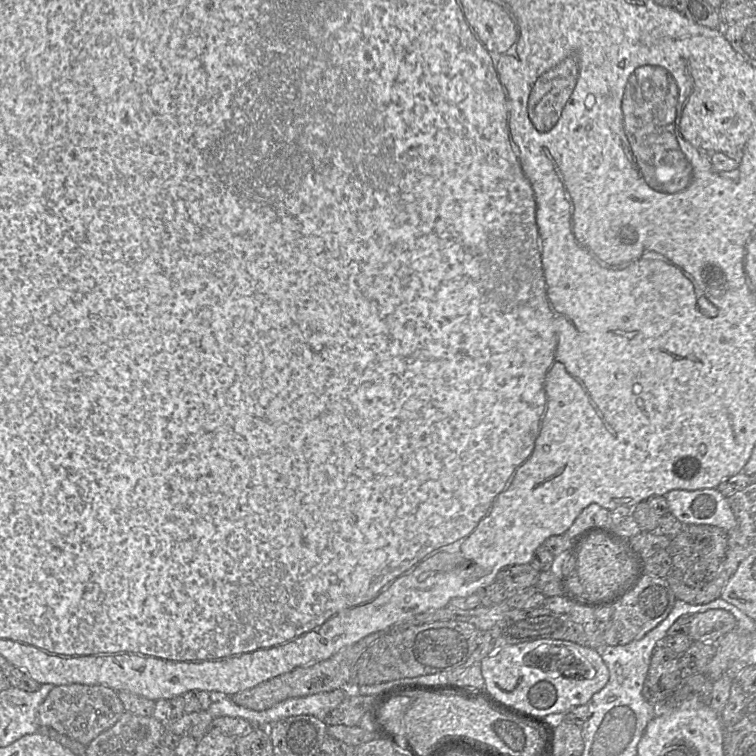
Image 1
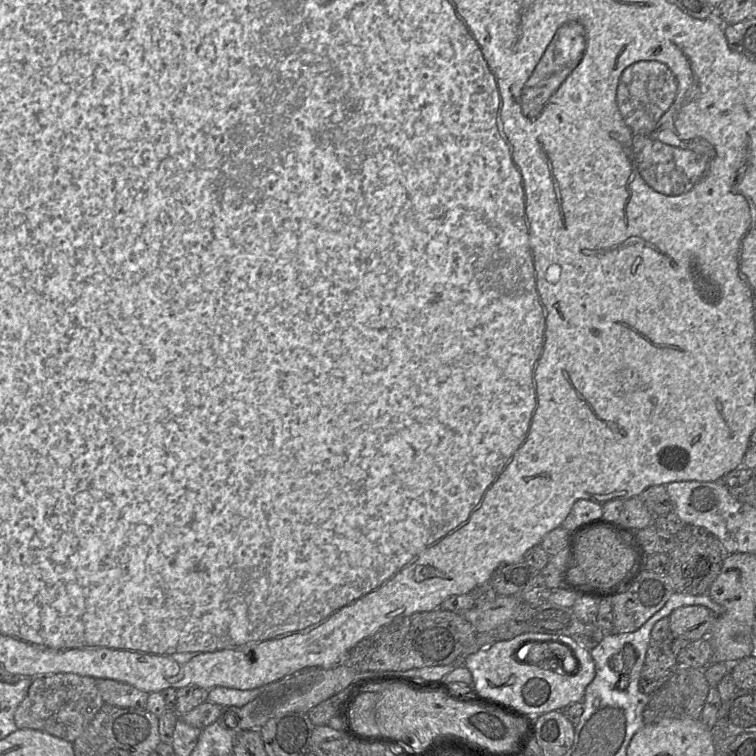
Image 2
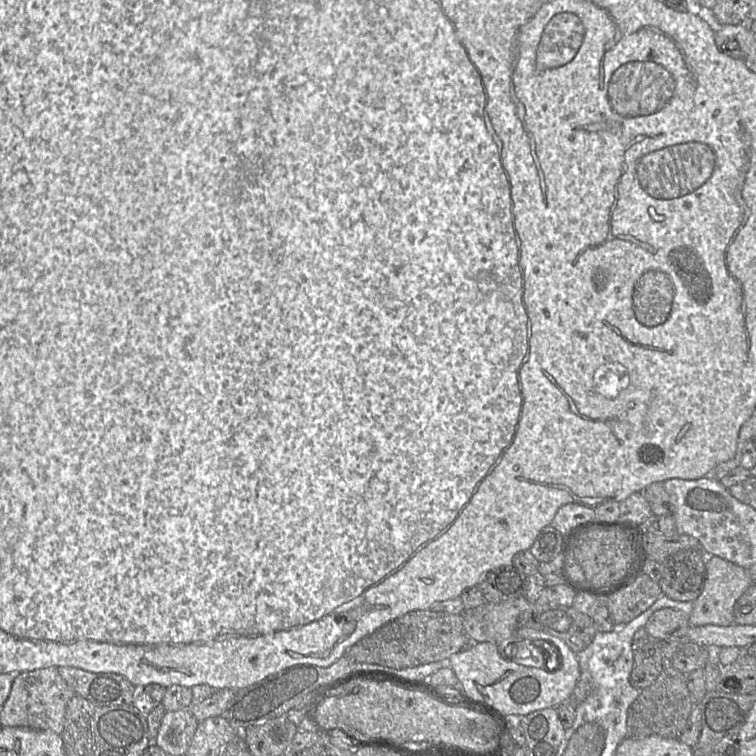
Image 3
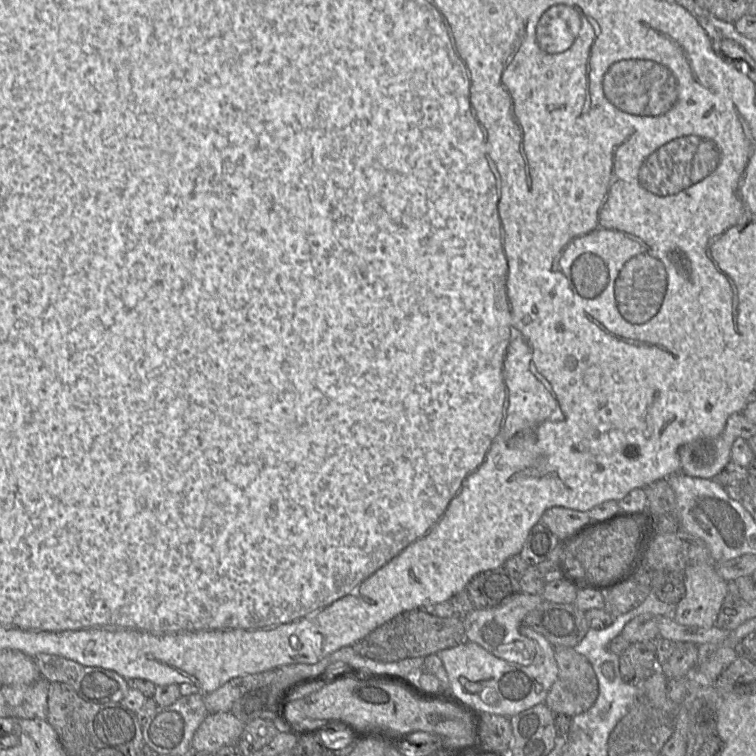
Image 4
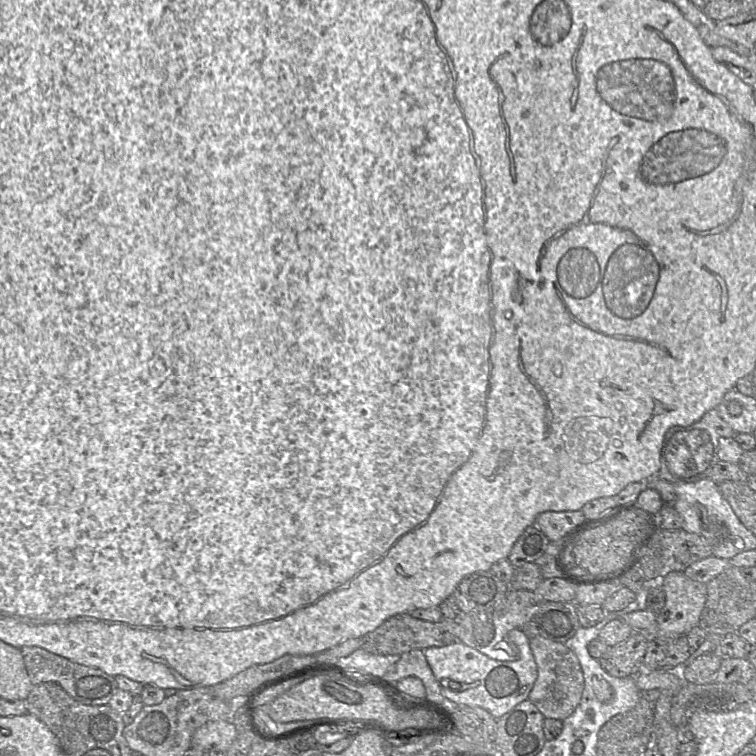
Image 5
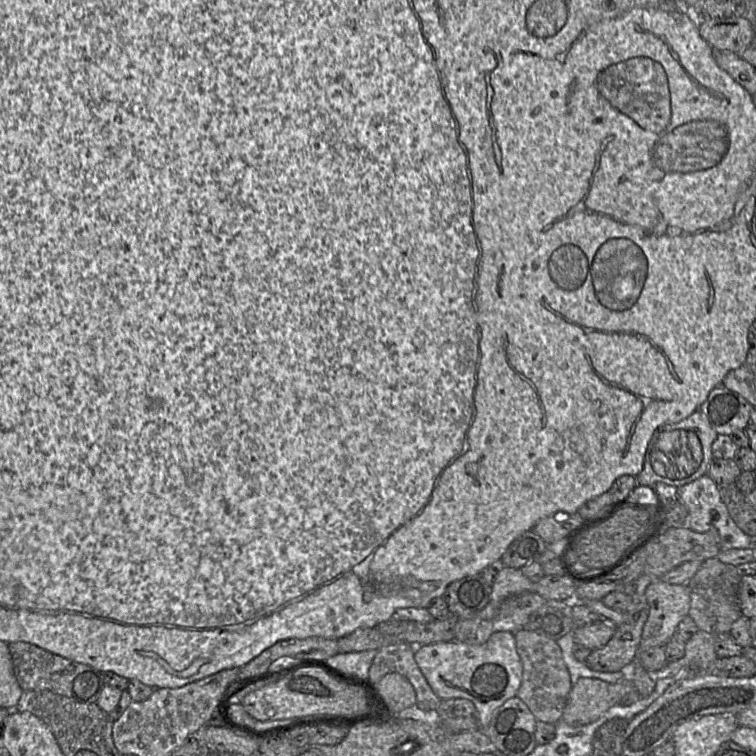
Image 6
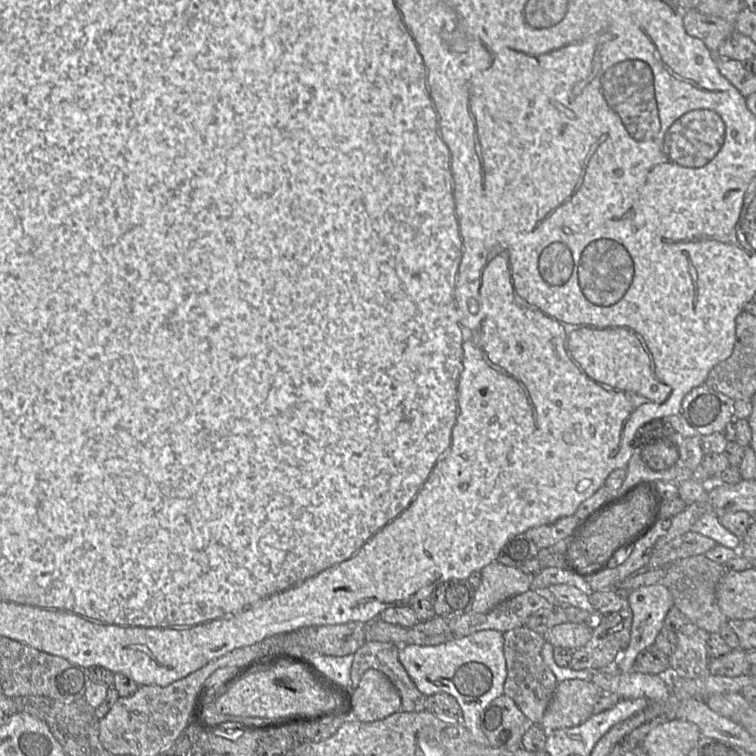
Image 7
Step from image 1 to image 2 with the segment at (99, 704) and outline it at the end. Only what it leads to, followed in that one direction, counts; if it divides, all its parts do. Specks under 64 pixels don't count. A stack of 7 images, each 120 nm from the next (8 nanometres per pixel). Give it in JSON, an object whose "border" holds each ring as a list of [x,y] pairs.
{"border":[[[57,673],[23,678],[32,678],[32,682],[14,714],[18,729],[36,729],[72,743],[104,705],[95,678],[90,676]]]}

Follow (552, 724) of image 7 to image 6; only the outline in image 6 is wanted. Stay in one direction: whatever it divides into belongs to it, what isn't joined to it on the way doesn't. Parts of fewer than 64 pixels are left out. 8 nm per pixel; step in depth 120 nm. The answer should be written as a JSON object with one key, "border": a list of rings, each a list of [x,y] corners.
{"border":[[[580,678],[572,685],[561,720],[575,727],[594,722],[630,691],[627,680],[611,684],[596,678]]]}

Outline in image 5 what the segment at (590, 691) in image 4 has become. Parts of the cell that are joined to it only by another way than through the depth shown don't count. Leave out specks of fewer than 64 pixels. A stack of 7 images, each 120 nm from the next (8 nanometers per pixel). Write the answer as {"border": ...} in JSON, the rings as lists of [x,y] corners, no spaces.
{"border":[[[530,636],[529,645],[537,665],[537,679],[528,700],[545,718],[563,721],[575,711],[582,699],[585,681],[580,663],[574,652],[564,643],[541,636]]]}

